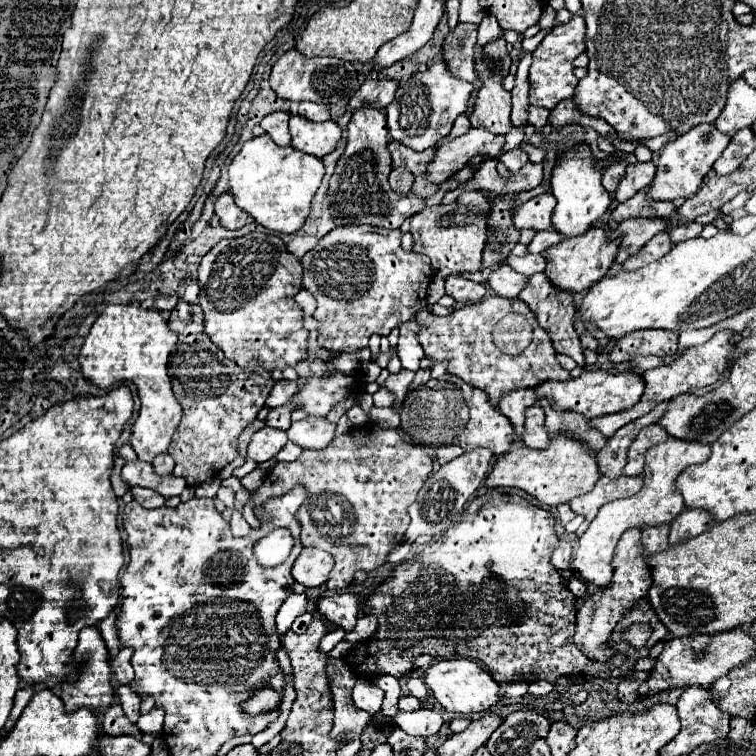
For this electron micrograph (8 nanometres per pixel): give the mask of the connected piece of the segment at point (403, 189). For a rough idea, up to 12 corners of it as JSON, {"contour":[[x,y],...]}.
{"contour":[[404,167],[392,169],[390,187],[398,195],[412,189],[414,175]]}

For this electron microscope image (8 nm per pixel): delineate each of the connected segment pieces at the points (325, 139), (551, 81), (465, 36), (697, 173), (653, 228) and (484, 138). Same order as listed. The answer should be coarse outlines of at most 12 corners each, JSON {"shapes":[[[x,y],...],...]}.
{"shapes":[[[290,117],[292,147],[318,159],[342,137],[336,121]],[[574,15],[532,53],[530,103],[554,109],[578,85],[586,23]],[[458,23],[442,45],[450,73],[474,83],[478,25]],[[710,123],[666,143],[646,197],[688,199],[730,143]],[[658,219],[622,221],[610,235],[620,239],[616,263],[638,253],[656,233],[666,229]],[[488,129],[438,145],[426,175],[440,185],[474,155],[496,157],[504,137]]]}

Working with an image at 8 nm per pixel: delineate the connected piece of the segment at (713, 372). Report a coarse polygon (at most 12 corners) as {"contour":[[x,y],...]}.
{"contour":[[734,333],[642,375],[642,399],[590,421],[604,437],[662,401],[716,383],[730,365]]}

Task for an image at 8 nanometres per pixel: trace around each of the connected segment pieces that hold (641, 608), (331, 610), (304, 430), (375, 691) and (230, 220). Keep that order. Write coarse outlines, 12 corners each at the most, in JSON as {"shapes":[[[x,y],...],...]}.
{"shapes":[[[648,599],[618,623],[616,635],[634,623],[656,625],[656,615]],[[352,593],[320,597],[318,613],[352,631],[362,599]],[[306,417],[286,433],[304,449],[324,449],[334,439],[336,423]],[[358,681],[352,701],[358,709],[376,715],[384,693],[370,681]],[[230,193],[218,197],[214,213],[226,229],[240,229],[248,221]]]}

